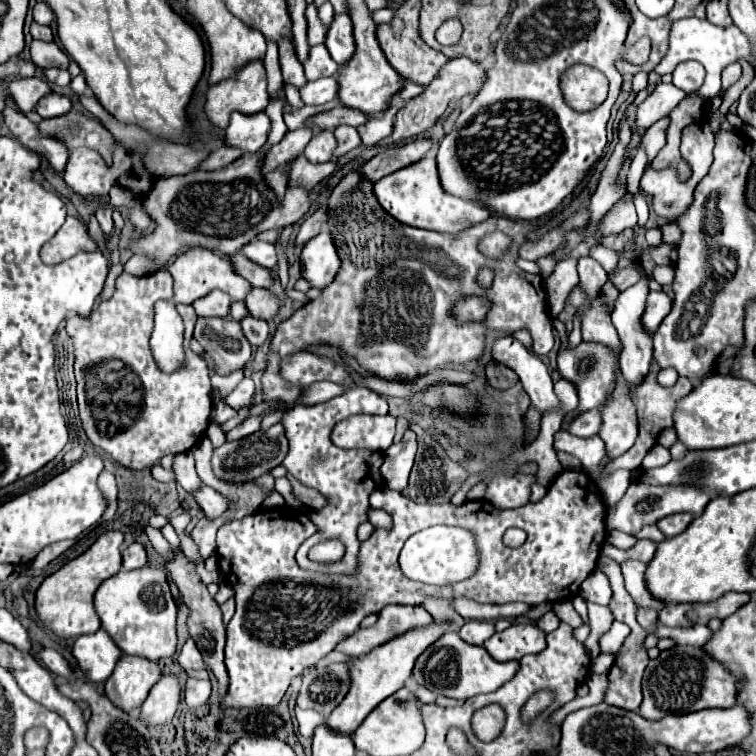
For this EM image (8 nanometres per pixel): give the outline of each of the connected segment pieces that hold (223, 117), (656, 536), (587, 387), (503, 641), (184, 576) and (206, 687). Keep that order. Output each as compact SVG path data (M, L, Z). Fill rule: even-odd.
M251 60L251 62L243 64L243 68L237 68L233 78L227 78L227 80L209 88L207 102L205 102L205 112L207 112L207 116L213 124L217 124L219 128L227 128L231 112L239 110L243 114L255 114L255 112L265 110L267 104L269 104L269 94L267 94L265 66L263 66L261 60Z
M645 526L639 534L635 534L635 538L647 538L647 540L651 540L655 544L659 544L659 542L665 540L665 536L657 530L657 526Z
M581 342L575 350L565 350L569 354L561 354L557 356L557 368L559 374L569 380L579 394L579 412L587 412L599 404L603 404L609 394L615 390L615 376L619 374L619 350L611 350L611 346L603 346L603 344L595 344L595 342Z
M513 624L503 632L495 632L483 646L491 654L491 658L495 658L497 662L521 660L525 654L537 654L545 648L545 634L535 624Z
M183 556L183 558L173 558L165 564L165 570L171 574L171 578L175 580L179 592L181 592L181 598L183 602L189 606L191 614L189 614L189 620L187 620L187 626L189 626L189 634L191 638L195 640L195 644L199 646L199 652L203 654L203 660L207 664L207 668L215 674L217 682L219 682L219 690L221 692L227 692L227 686L229 686L229 676L227 676L227 668L225 668L225 624L221 620L221 610L219 610L219 604L209 596L207 588L199 582L197 574L195 574L195 566Z
M189 678L185 684L185 702L189 708L205 706L211 696L211 684L209 680L193 680Z

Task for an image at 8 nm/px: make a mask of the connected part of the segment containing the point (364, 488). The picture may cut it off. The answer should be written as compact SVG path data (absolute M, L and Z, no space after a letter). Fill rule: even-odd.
M353 388L337 398L331 398L325 404L295 406L281 420L289 440L289 454L283 460L283 466L289 470L289 474L293 474L305 486L319 490L329 502L325 508L317 512L309 512L309 518L311 522L315 522L319 532L307 538L297 550L297 564L303 570L323 572L323 574L345 574L345 576L357 574L359 546L361 546L361 542L357 540L357 526L367 520L371 490L383 484L383 478L379 472L383 454L371 452L371 450L343 450L331 442L331 430L335 428L335 424L355 414L387 414L387 402L383 396L373 394L367 388ZM307 552L309 552L309 558L307 558ZM317 562L327 562L327 564L317 564Z

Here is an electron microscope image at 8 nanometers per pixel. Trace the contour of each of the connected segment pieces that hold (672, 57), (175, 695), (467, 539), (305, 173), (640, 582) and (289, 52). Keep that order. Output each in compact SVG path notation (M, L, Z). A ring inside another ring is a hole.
M683 18L671 24L669 50L663 56L663 60L655 66L655 72L663 76L667 72L673 72L679 62L697 60L697 62L703 64L703 68L707 72L707 78L705 78L705 84L695 94L711 100L711 98L719 96L719 92L721 92L721 70L727 64L737 62L739 58L743 58L743 60L751 58L751 44L749 44L747 36L737 26L721 28L721 26L715 26L715 24L707 22L705 18L703 20L701 18Z
M163 674L159 682L151 688L151 694L141 706L141 718L149 720L151 724L169 722L181 702L181 686L177 676Z
M431 526L412 535L400 553L400 568L407 578L425 584L453 584L469 578L477 568L475 538L469 530L455 526Z
M301 154L299 158L295 158L295 162L293 162L293 166L291 166L289 184L291 184L291 186L313 188L313 186L319 184L323 178L331 176L333 170L335 170L335 162L313 164L313 162L309 162L309 160Z
M625 560L621 564L623 570L623 578L625 578L625 588L631 594L631 598L635 600L637 606L645 606L645 608L653 608L653 610L663 610L665 602L657 600L649 590L647 590L647 580L645 580L645 570L647 564L639 562L639 560Z
M287 36L279 38L279 62L281 62L281 70L283 70L283 82L285 84L293 84L297 90L301 90L309 80L303 74L303 66L299 64L293 44Z

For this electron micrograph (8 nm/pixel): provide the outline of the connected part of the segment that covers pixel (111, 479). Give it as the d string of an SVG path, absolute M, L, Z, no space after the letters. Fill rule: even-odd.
M103 470L103 472L99 474L99 488L101 488L103 494L107 496L111 510L117 510L117 502L119 502L119 500L117 500L117 492L119 492L119 488L117 488L117 480L115 480L115 476L113 476L111 472Z

